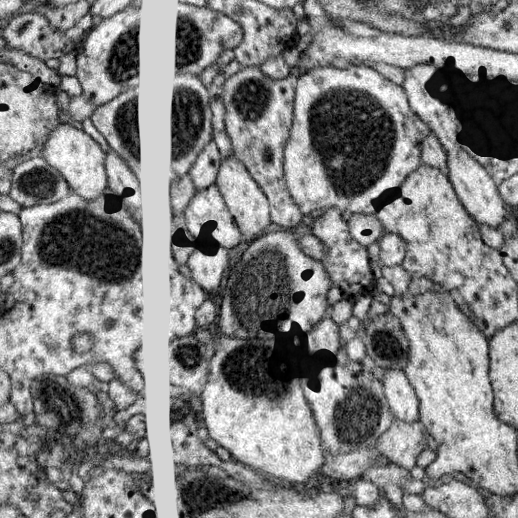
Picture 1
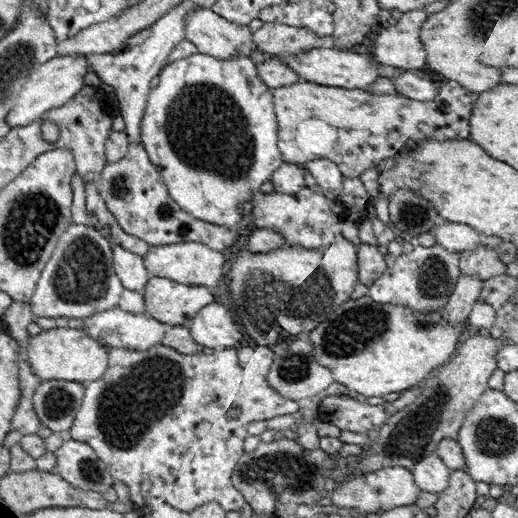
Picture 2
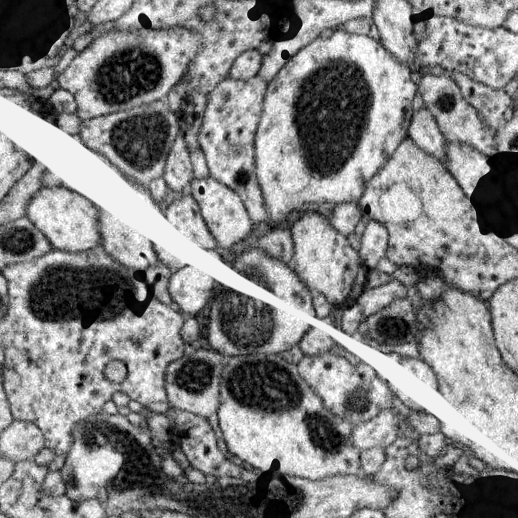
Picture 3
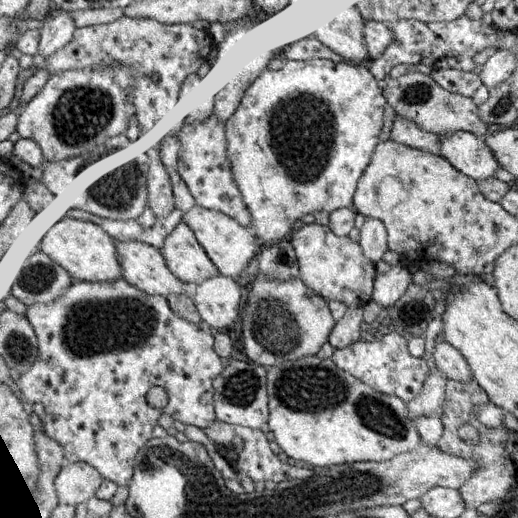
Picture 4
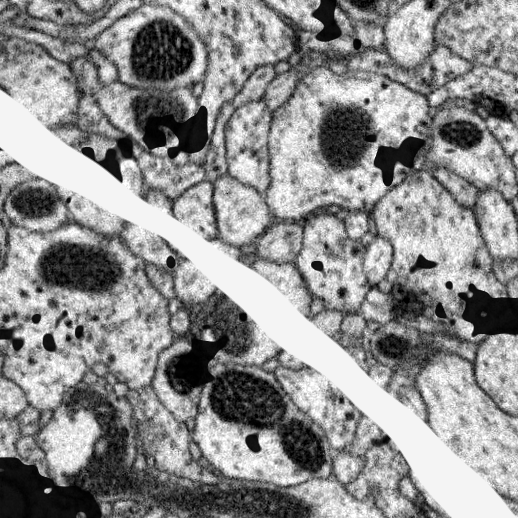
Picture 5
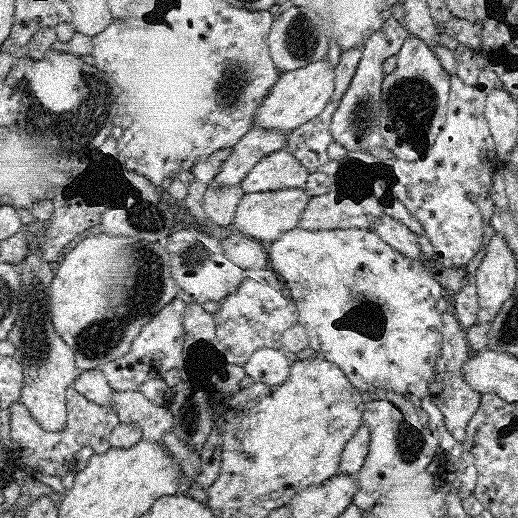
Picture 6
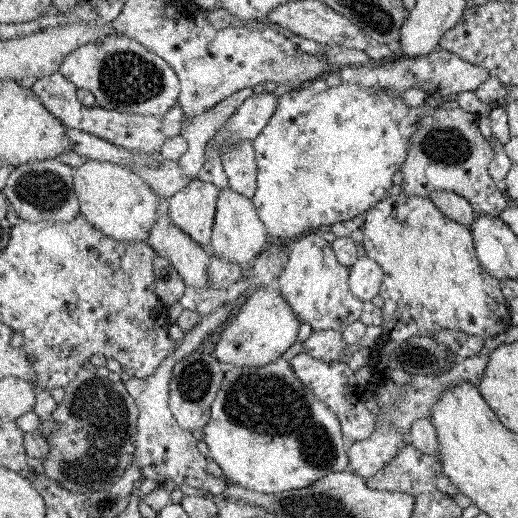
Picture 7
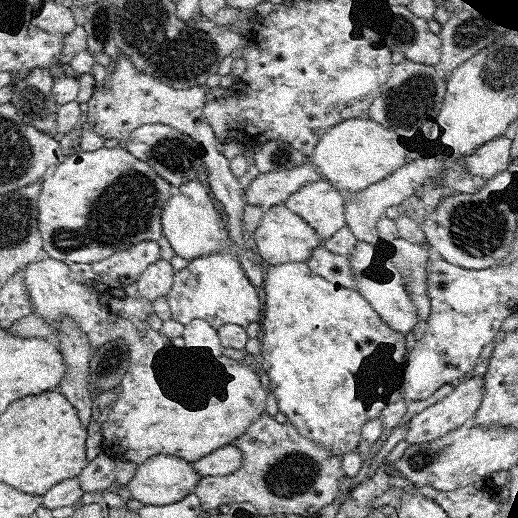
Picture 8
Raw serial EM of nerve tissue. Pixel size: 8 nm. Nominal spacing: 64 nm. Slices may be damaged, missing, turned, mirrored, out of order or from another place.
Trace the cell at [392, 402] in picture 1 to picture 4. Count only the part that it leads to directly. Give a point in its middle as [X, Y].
[453, 361]

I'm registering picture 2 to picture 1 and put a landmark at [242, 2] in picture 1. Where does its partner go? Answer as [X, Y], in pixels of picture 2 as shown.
[47, 124]

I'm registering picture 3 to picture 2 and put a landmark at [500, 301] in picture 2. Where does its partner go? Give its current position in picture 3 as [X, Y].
[392, 465]

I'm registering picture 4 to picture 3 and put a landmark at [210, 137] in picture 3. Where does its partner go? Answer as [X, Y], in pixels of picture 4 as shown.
[185, 164]

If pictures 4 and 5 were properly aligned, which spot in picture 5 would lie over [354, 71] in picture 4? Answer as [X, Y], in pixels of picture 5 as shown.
[411, 92]

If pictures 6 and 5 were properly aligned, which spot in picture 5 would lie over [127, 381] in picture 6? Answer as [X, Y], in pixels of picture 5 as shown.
[349, 429]

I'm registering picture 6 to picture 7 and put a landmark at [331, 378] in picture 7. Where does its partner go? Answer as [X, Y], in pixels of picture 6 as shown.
[165, 341]

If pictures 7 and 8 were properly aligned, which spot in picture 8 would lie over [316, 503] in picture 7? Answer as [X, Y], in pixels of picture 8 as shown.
[19, 218]

